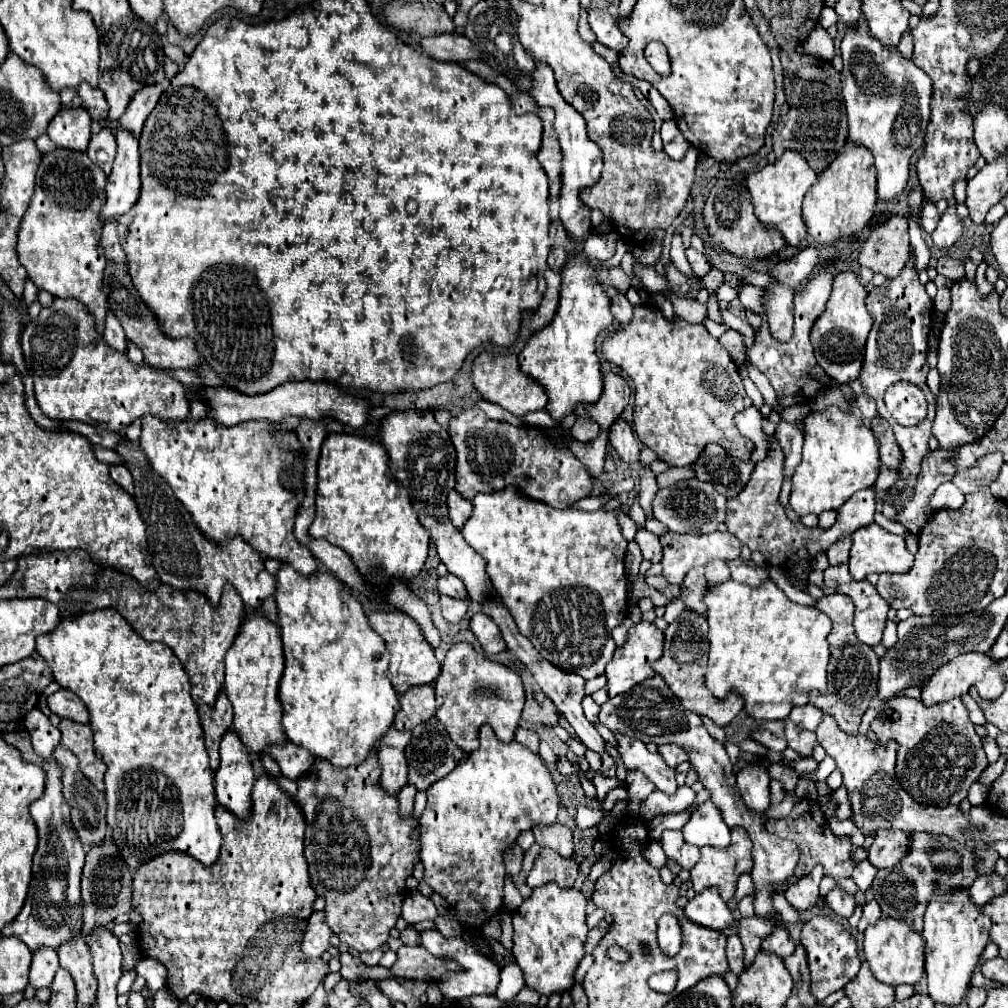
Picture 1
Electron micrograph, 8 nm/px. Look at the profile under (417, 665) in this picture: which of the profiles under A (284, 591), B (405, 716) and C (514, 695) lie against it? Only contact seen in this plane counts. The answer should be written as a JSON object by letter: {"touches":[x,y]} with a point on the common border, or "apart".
{"A":{"touches":[386,650]},"B":{"touches":[415,685]},"C":{"touches":[438,675]}}

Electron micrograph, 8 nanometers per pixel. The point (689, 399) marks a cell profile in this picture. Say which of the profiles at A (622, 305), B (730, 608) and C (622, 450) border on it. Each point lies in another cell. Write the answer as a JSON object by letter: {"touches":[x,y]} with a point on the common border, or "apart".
{"A":{"touches":[631,318]},"B":"apart","C":{"touches":[637,436]}}

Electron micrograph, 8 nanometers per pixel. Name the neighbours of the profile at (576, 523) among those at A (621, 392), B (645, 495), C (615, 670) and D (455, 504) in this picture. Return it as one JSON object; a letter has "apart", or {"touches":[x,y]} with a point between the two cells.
{"A":"apart","B":"apart","C":{"touches":[609,660]},"D":{"touches":[470,515]}}

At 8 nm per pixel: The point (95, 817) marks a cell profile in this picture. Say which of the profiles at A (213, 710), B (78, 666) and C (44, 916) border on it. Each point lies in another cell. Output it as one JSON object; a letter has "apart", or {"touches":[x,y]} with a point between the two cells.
{"A":"apart","B":{"touches":[105,813]},"C":{"touches":[67,802]}}

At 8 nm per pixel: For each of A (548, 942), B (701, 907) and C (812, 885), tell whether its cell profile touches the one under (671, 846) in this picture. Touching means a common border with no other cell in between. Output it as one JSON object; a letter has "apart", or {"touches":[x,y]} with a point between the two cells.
{"A":"apart","B":"apart","C":"apart"}

